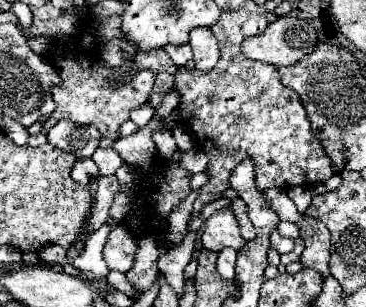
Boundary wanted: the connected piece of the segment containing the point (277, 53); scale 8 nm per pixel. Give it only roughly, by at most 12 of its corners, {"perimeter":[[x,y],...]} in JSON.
{"perimeter":[[281,16],[245,38],[251,60],[289,66],[313,52],[315,28]]}

